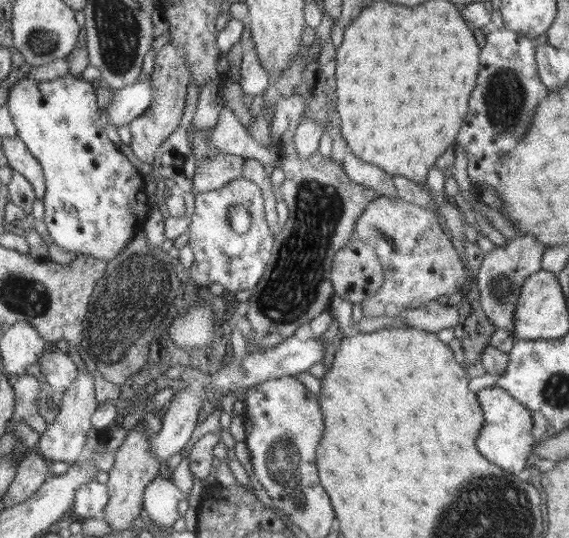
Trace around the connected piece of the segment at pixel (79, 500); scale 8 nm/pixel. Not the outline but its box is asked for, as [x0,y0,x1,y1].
[73,479,108,520]

